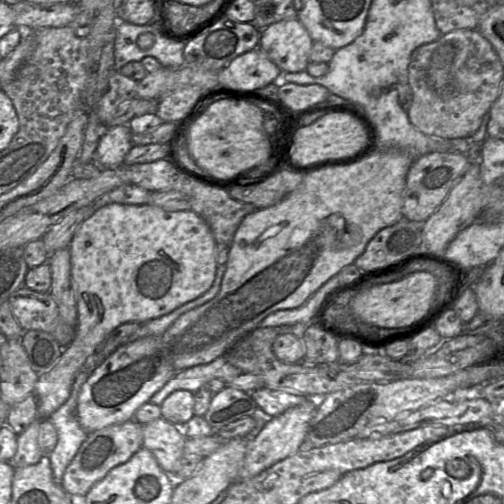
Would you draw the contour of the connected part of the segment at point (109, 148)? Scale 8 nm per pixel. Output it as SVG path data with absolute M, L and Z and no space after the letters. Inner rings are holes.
M128 124L106 126L98 141L94 162L102 168L117 168L132 147L132 131Z

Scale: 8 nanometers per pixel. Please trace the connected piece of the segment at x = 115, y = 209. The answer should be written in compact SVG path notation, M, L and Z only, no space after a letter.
M111 203L94 208L75 231L69 245L78 313L76 335L72 343L62 349L55 366L38 376L34 395L39 418L49 418L67 401L77 373L116 327L127 322L146 323L206 293L216 277L216 244L206 221L192 210L167 211L150 203Z

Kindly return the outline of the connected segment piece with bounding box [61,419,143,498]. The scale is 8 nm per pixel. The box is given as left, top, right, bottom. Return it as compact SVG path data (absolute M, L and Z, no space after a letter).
M134 419L110 425L87 435L63 475L61 486L74 498L83 498L110 470L127 462L143 443L143 425Z

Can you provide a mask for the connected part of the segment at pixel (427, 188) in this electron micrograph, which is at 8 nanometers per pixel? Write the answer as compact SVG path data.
M431 152L414 159L406 176L403 218L423 223L446 199L451 188L468 169L469 164L468 156L458 152Z

